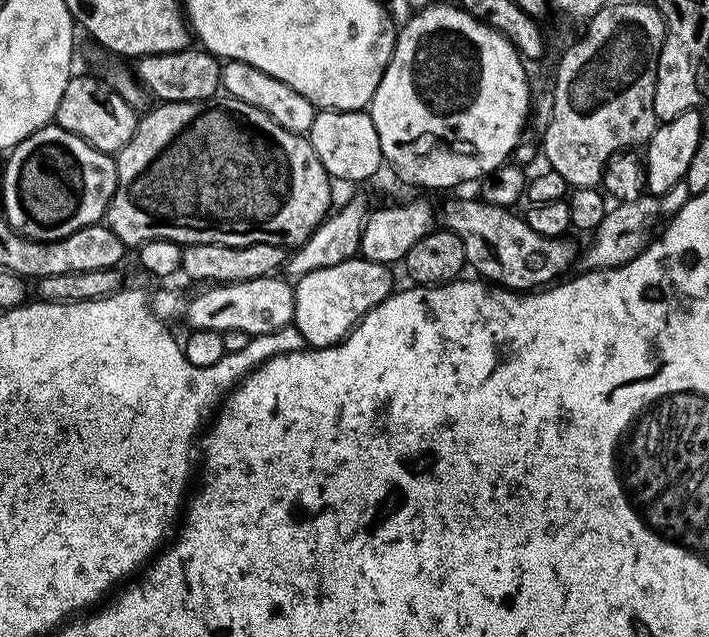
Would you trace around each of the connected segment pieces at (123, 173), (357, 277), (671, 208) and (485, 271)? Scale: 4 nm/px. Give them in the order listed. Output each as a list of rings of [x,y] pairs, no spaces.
[[[217,94],[211,100],[174,102],[173,104],[160,102],[155,106],[149,107],[139,117],[134,130],[134,138],[130,138],[130,142],[126,142],[126,146],[115,157],[116,189],[111,202],[108,203],[106,223],[110,230],[114,230],[114,234],[118,234],[118,238],[124,245],[139,246],[147,240],[173,240],[181,246],[202,242],[243,248],[255,244],[278,244],[291,250],[307,242],[312,231],[329,215],[333,207],[332,184],[334,185],[334,180],[322,166],[318,154],[314,154],[314,146],[309,142],[307,135],[291,132],[278,126],[278,122],[274,122],[270,114],[258,110],[258,106],[250,106],[250,102],[242,102],[227,94]]]
[[[353,258],[299,277],[294,284],[292,324],[302,334],[305,345],[308,348],[329,348],[342,343],[367,312],[392,295],[392,271],[387,264]]]
[[[687,179],[680,180],[674,186],[670,186],[670,190],[666,190],[666,194],[661,196],[653,196],[651,194],[640,194],[635,198],[625,199],[623,202],[617,203],[615,206],[609,207],[606,218],[602,218],[602,226],[598,226],[592,240],[588,244],[588,249],[583,249],[582,264],[585,269],[594,268],[617,268],[623,264],[629,264],[634,258],[638,258],[638,254],[642,254],[642,250],[647,248],[653,239],[652,227],[656,224],[659,216],[663,218],[671,218],[675,212],[682,210],[682,206],[686,206],[690,193],[688,190]]]
[[[479,198],[446,201],[438,208],[438,220],[447,231],[462,238],[465,261],[477,277],[513,292],[543,289],[559,281],[578,260],[578,248],[576,252],[568,238],[538,234],[530,230],[523,215],[511,208],[490,206]]]

